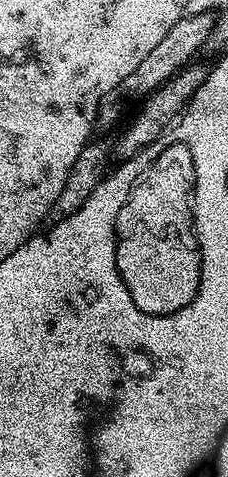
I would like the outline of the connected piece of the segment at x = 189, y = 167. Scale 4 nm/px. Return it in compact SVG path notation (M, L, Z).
M180 143L172 144L167 146L166 149L162 148L158 152L157 158L137 177L137 182L131 187L131 191L117 216L117 266L119 267L119 275L123 279L127 291L131 291L131 299L135 299L135 307L139 311L150 313L156 317L166 317L183 307L187 307L187 303L191 303L191 299L195 299L195 295L201 286L201 246L197 244L197 235L193 223L193 188L195 187L193 160L189 150L184 145Z

